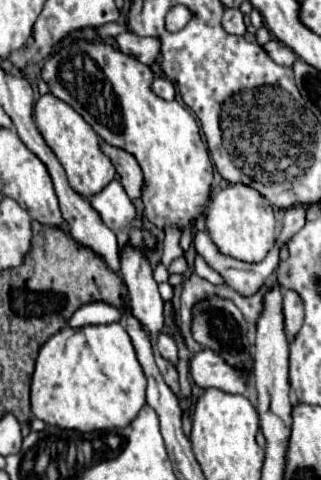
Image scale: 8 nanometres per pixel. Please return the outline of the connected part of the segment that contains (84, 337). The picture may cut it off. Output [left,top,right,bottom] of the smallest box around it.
[31,322,147,432]

